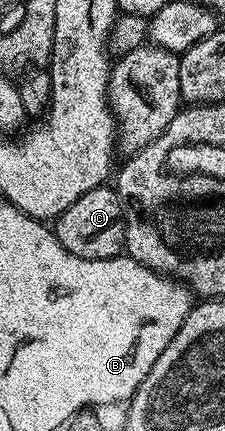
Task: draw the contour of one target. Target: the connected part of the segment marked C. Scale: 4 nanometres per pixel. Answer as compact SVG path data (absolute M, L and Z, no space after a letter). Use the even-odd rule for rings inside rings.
M103 184L94 191L86 191L82 199L74 199L74 203L70 203L70 207L55 218L54 232L58 243L62 243L70 255L78 255L82 259L110 259L125 252L127 226L126 210L115 188Z

